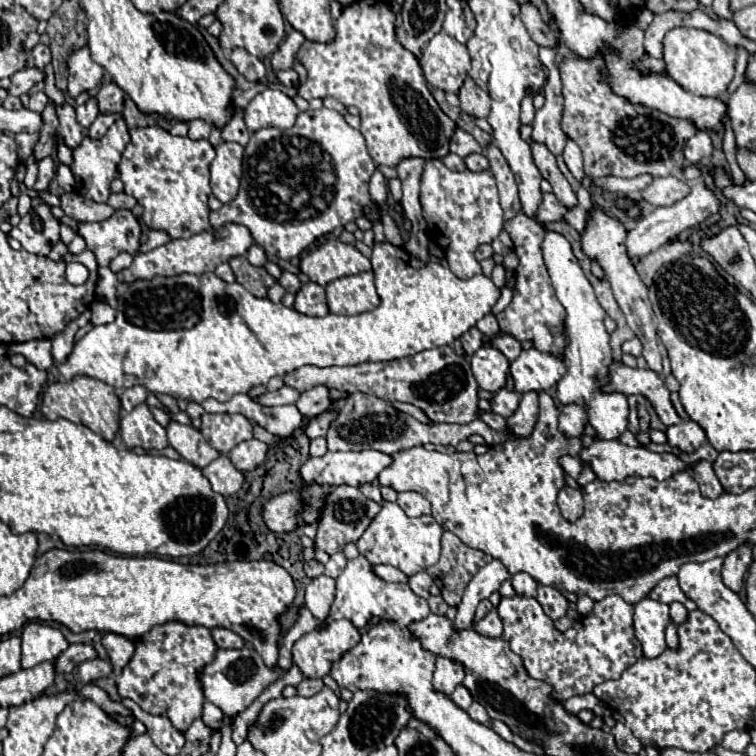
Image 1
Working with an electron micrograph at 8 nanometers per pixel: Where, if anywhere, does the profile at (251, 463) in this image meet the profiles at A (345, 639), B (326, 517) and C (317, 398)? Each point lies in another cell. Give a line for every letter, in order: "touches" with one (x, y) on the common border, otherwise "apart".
A: apart
B: apart
C: apart

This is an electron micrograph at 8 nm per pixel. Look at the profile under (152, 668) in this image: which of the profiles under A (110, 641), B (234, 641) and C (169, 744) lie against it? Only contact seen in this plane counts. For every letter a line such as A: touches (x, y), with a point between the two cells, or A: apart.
A: touches (130, 658)
B: touches (213, 639)
C: touches (154, 714)

